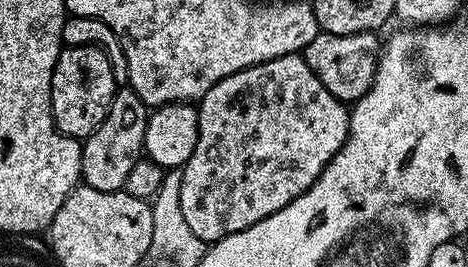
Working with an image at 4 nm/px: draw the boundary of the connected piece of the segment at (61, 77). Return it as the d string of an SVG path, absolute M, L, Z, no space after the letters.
M92 44L76 48L64 46L59 51L51 83L51 113L57 130L74 140L86 140L103 124L116 91L113 66L109 66L109 58L104 52Z

